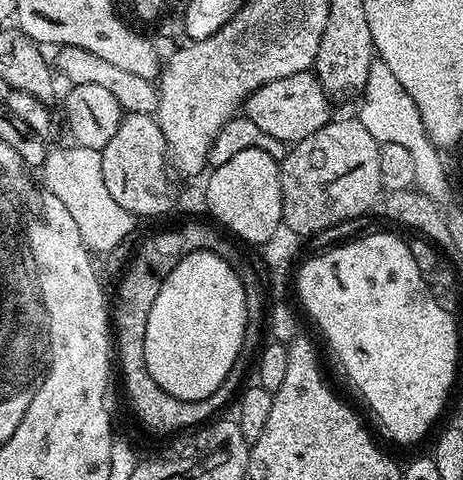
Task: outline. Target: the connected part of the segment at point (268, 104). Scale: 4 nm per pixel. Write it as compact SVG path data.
M313 73L284 76L284 80L272 80L250 95L244 103L245 117L257 124L268 136L293 144L312 136L325 122L331 121L328 91Z

